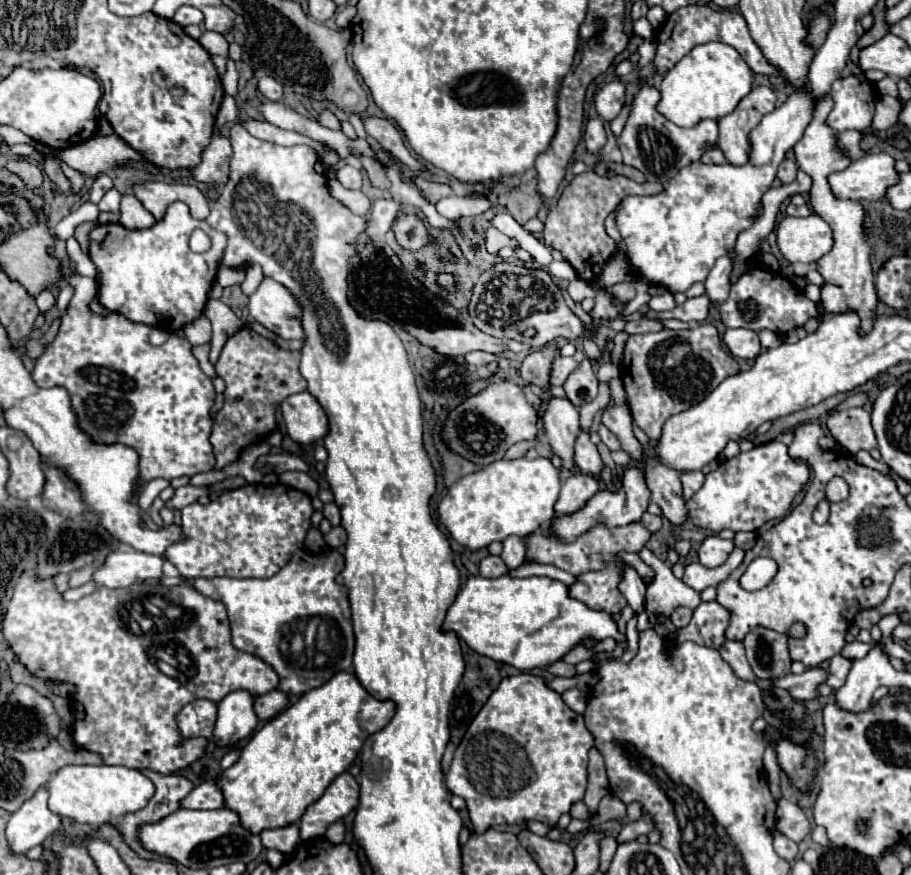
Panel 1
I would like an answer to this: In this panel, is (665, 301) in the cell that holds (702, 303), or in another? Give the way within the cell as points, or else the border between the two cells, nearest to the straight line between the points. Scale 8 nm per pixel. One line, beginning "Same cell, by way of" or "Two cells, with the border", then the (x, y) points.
Two cells, with the border (647, 307), (650, 307), (652, 310), (655, 310), (656, 312), (665, 312), (673, 310), (677, 305)

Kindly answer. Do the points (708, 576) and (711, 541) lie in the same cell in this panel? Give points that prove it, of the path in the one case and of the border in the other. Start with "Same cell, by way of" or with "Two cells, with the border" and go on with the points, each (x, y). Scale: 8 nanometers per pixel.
Two cells, with the border (699, 560), (700, 564), (703, 564), (706, 568), (717, 568), (726, 562), (735, 547)

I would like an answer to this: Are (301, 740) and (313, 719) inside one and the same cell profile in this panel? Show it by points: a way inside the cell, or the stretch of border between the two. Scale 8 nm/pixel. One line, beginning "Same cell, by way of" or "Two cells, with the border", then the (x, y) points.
Same cell, by way of (304, 730)

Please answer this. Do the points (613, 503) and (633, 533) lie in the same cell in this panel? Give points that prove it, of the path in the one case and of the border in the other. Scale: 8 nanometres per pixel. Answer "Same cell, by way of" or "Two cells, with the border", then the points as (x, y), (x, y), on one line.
Two cells, with the border (557, 537), (564, 542), (573, 542), (578, 536), (585, 534), (590, 528), (597, 525), (609, 527), (627, 526), (628, 524), (640, 521)

